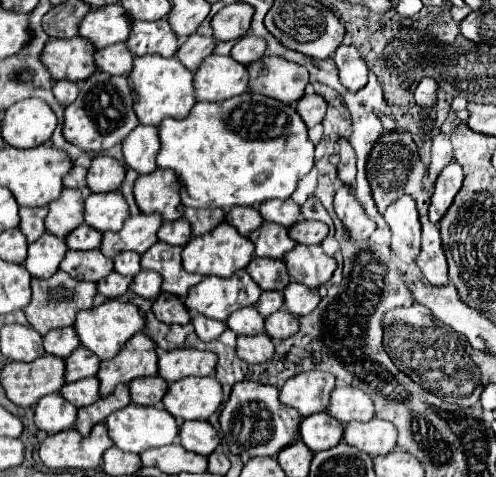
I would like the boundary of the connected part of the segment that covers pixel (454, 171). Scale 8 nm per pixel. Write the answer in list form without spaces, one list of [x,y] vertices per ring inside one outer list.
[[[452,161],[440,173],[440,177],[436,179],[436,185],[434,185],[434,193],[432,193],[432,201],[430,201],[430,211],[428,211],[432,223],[438,223],[444,217],[444,213],[448,211],[454,195],[462,187],[462,179],[464,179],[464,171],[462,171],[462,167],[456,161]]]

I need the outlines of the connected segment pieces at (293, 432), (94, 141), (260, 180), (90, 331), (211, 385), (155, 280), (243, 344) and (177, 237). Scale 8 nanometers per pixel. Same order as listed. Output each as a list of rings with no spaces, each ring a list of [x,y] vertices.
[[[240,381],[232,387],[230,399],[222,409],[220,425],[224,439],[232,453],[248,457],[274,457],[284,447],[300,439],[300,413],[292,407],[286,407],[278,399],[278,389],[272,385],[262,385],[256,381]]]
[[[104,71],[92,73],[86,81],[78,83],[80,93],[64,115],[64,137],[86,153],[100,153],[124,141],[124,137],[138,125],[134,113],[132,89],[126,75],[106,75]]]
[[[242,93],[238,97],[232,97],[232,99],[226,99],[226,101],[220,101],[220,103],[196,103],[192,107],[192,111],[188,113],[188,117],[184,117],[184,119],[172,119],[172,117],[164,119],[164,123],[158,129],[158,135],[160,135],[160,141],[162,141],[162,149],[158,153],[156,163],[158,163],[158,167],[172,169],[178,175],[178,179],[186,187],[186,193],[182,195],[182,203],[188,205],[188,207],[194,207],[194,209],[220,207],[220,209],[226,211],[226,209],[236,207],[236,205],[258,207],[258,205],[262,205],[268,199],[282,199],[284,201],[296,191],[300,177],[310,173],[310,169],[314,167],[314,143],[308,139],[308,127],[304,125],[304,121],[296,113],[296,109],[292,105],[284,105],[284,103],[280,103],[276,99],[270,99],[270,97],[264,97],[264,95],[256,95],[256,93]]]
[[[116,299],[102,303],[100,307],[94,307],[92,311],[80,311],[80,315],[76,315],[76,323],[74,323],[80,343],[86,349],[94,351],[100,359],[112,359],[114,355],[118,355],[118,351],[124,347],[124,343],[132,335],[144,331],[144,327],[146,327],[146,319],[140,313],[140,309],[134,303],[124,303],[124,301],[116,301]]]
[[[184,377],[170,385],[162,403],[178,421],[206,421],[222,405],[222,385],[216,377]]]
[[[140,271],[134,277],[130,289],[136,295],[154,301],[160,295],[160,291],[162,291],[162,279],[160,279],[160,275],[156,275],[156,271]]]
[[[266,333],[238,335],[236,351],[238,351],[238,357],[246,363],[264,363],[264,361],[272,359],[274,345],[272,345],[272,339]]]
[[[184,217],[176,219],[176,221],[166,221],[158,231],[158,239],[164,243],[170,243],[170,245],[184,247],[190,241],[190,237],[192,237],[192,227]]]

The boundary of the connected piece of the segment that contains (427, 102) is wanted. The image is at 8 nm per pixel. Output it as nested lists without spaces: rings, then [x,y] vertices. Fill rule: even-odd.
[[[422,79],[414,93],[416,103],[422,107],[432,107],[436,103],[436,89],[438,89],[438,83],[434,79]]]

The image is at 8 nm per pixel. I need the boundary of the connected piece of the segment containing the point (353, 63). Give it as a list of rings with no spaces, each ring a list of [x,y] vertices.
[[[340,45],[334,61],[340,71],[340,81],[346,89],[358,91],[368,83],[366,61],[360,57],[360,51],[354,45]]]

